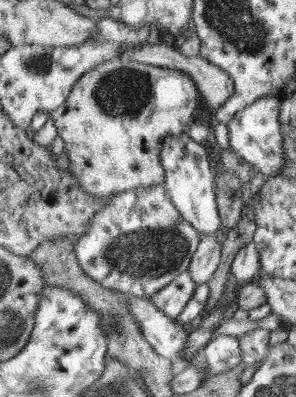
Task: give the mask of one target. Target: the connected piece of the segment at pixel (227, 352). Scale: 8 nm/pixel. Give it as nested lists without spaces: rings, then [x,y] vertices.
[[[218,335],[202,349],[201,356],[205,358],[209,373],[218,375],[232,370],[242,362],[241,348],[238,337]]]

